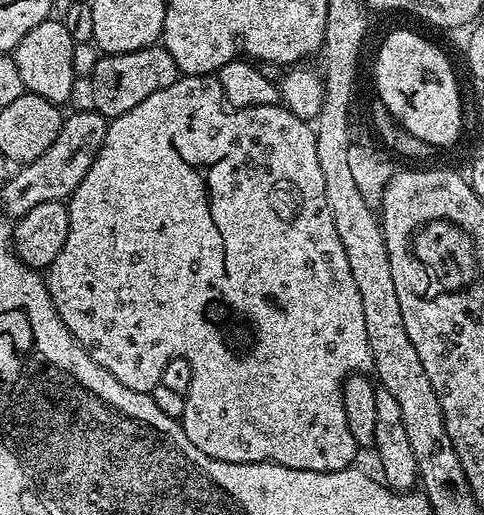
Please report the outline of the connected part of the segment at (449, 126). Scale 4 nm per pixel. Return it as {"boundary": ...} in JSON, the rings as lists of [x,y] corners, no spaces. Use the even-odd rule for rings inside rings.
{"boundary":[[[396,30],[380,46],[376,54],[376,95],[383,106],[418,140],[426,140],[433,148],[452,146],[460,138],[464,114],[460,111],[460,86],[448,58],[432,42],[412,30]]]}

